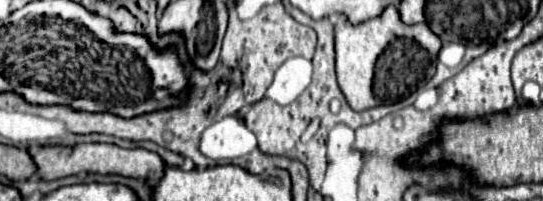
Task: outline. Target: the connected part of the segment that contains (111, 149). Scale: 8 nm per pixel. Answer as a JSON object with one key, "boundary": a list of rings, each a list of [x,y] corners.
{"boundary":[[[82,143],[76,147],[62,147],[62,145],[50,145],[42,147],[36,155],[32,155],[38,175],[44,181],[76,175],[80,171],[86,173],[102,173],[102,175],[122,175],[122,177],[132,177],[132,179],[144,179],[148,185],[156,185],[162,179],[164,173],[164,161],[146,149],[122,149],[116,145],[106,145],[106,143]]]}

